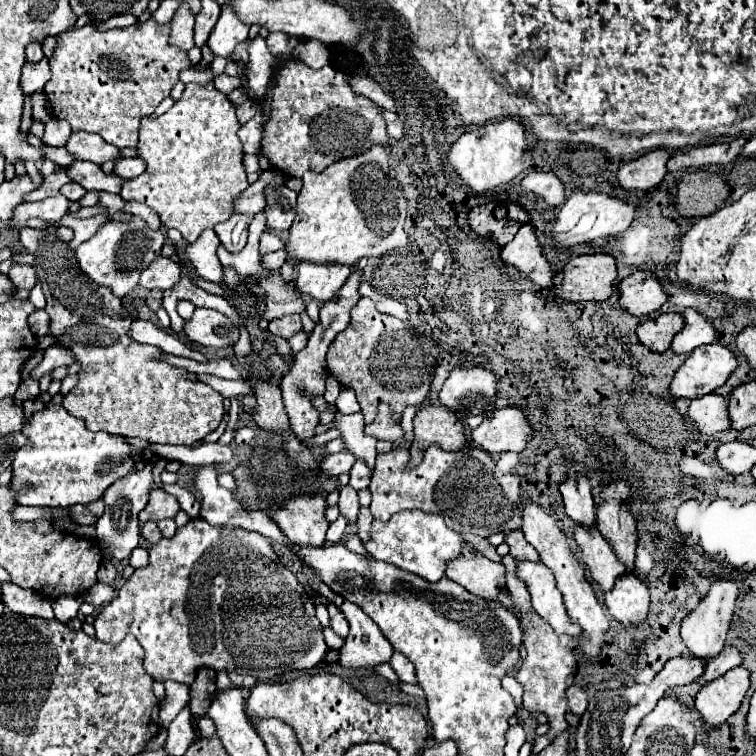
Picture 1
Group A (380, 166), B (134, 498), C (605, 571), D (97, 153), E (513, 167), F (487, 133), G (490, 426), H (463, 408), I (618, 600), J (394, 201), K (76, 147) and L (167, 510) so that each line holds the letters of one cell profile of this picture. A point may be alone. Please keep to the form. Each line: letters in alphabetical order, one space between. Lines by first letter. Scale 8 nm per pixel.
A J
B
C
D K
E F
G
H
I
L

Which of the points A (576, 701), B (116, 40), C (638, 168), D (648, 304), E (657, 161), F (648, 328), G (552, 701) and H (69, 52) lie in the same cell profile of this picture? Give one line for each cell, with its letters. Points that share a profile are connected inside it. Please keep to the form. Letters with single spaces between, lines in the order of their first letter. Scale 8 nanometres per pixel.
A
B H
C E
D
F
G

